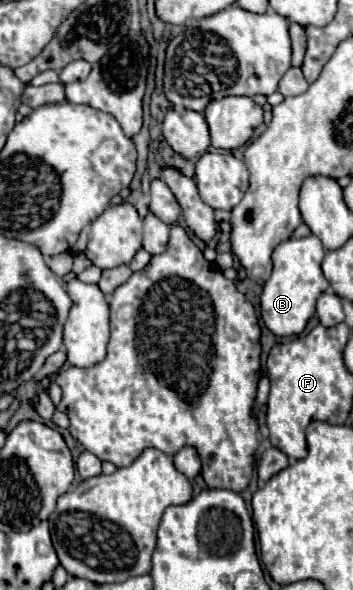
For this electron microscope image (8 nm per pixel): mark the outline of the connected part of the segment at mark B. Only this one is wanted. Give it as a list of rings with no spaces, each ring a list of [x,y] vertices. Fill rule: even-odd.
[[[308,235],[302,239],[288,239],[280,243],[274,253],[274,271],[272,277],[264,283],[260,307],[262,307],[262,321],[264,325],[280,337],[298,335],[306,329],[308,319],[314,315],[316,299],[328,289],[328,279],[324,277],[320,263],[324,259],[324,247],[316,235]]]

